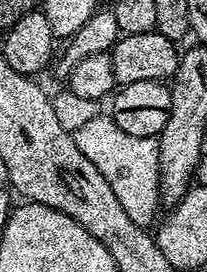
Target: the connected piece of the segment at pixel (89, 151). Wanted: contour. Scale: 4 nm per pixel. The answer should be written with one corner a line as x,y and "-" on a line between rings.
106,113
84,120
73,132
73,136
80,152
96,165
96,169
112,187
116,200
124,207
124,213
128,213
139,227
149,228
155,222
154,206
160,203
157,138
132,137
132,133
124,133
124,129
120,129
116,121

